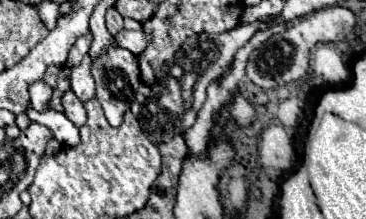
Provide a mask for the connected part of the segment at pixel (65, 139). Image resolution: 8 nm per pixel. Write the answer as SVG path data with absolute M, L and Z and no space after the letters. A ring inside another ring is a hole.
M28 109L26 111L28 119L30 121L42 121L42 125L46 125L48 129L54 131L54 137L56 141L62 145L62 147L74 147L80 143L80 135L78 135L78 127L60 111L44 111L44 113L38 113L36 109Z

